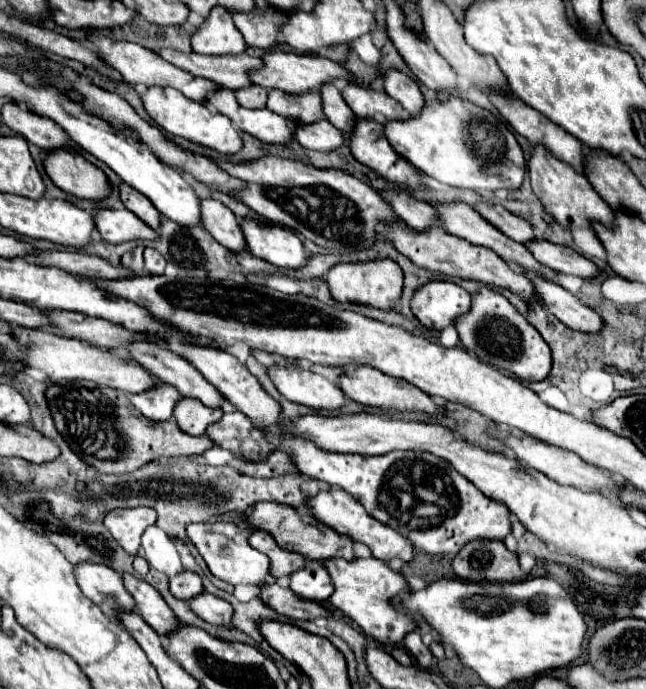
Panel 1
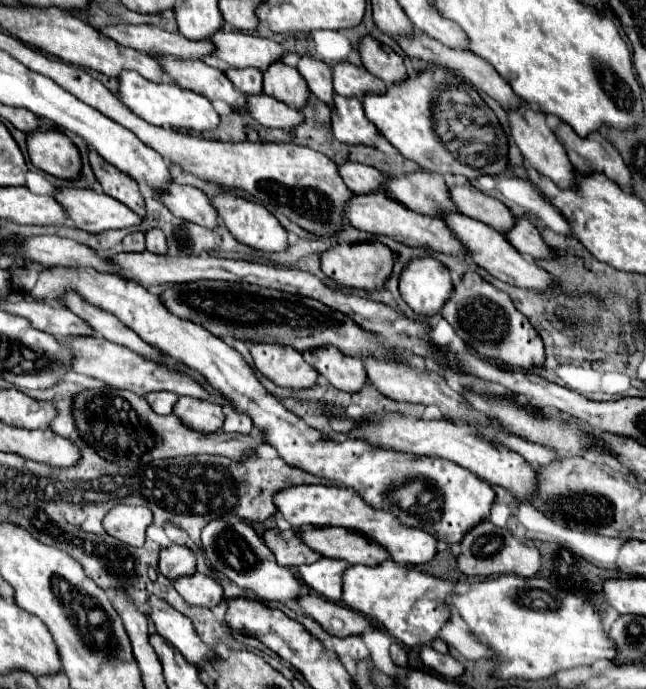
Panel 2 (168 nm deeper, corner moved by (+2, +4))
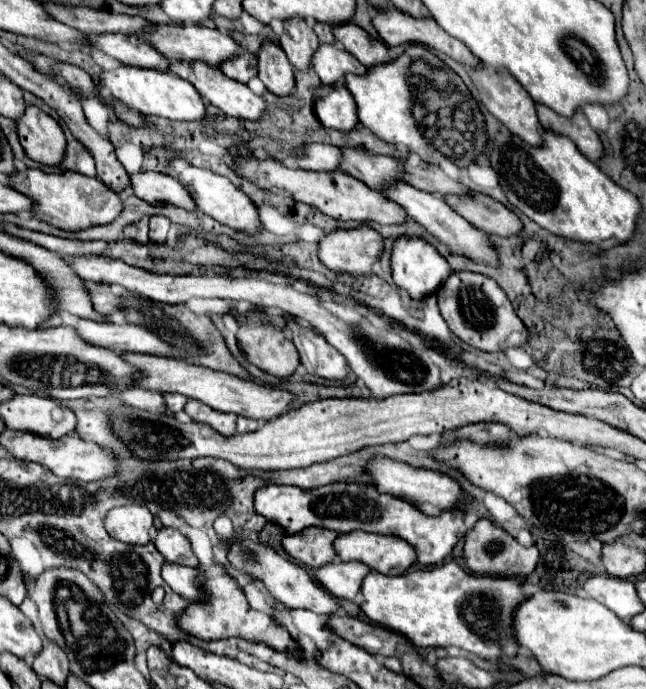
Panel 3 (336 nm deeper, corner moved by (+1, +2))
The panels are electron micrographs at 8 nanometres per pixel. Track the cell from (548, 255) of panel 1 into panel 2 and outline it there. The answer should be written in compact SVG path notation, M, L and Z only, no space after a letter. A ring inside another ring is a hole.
M515 218L513 228L503 232L503 236L523 256L531 256L531 258L549 258L551 256L551 250L547 250L545 242L539 236L539 230L527 218Z

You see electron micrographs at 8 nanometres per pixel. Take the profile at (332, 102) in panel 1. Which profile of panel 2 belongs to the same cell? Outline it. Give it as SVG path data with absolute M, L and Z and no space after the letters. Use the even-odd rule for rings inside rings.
M305 52L305 54L299 56L297 70L305 78L309 90L319 100L323 100L325 104L333 106L333 94L335 92L333 92L333 86L331 86L331 68L325 62L313 58L309 52Z

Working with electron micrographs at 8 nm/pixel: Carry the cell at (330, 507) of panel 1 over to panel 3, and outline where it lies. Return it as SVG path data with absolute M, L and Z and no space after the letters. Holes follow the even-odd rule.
M336 482L336 484L320 486L316 490L268 484L256 492L254 504L256 504L256 512L280 524L288 534L298 534L308 526L320 526L334 530L338 534L346 534L350 530L364 530L386 536L400 536L402 540L412 544L412 548L416 550L416 560L422 566L442 562L452 552L460 536L466 534L462 510L446 510L440 516L432 518L422 514L416 506L404 500L398 500L388 494L380 494L370 484L358 486L358 484Z

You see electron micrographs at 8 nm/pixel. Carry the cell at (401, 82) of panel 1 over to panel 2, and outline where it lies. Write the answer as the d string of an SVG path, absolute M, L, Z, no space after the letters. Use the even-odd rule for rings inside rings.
M363 36L359 40L359 54L361 54L363 66L371 74L385 80L387 84L395 84L395 82L401 82L401 78L407 78L403 58L389 46L377 42L375 38Z

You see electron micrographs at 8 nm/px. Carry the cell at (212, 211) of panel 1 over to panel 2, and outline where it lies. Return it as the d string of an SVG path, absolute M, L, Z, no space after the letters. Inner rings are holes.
M171 182L155 198L161 200L177 218L183 218L187 222L195 222L207 228L217 226L215 208L211 206L209 198L193 186L181 186L181 184Z

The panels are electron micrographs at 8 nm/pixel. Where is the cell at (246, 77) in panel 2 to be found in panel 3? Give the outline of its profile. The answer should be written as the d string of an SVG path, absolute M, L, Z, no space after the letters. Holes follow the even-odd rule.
M242 52L234 60L226 60L220 70L232 80L248 84L248 80L256 76L256 56L250 52Z

